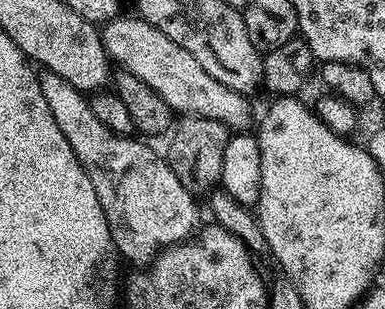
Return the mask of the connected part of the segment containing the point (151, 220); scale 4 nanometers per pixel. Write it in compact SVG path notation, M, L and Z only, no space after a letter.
M46 72L38 83L60 132L64 132L64 140L72 144L76 160L80 160L84 172L88 172L88 180L92 180L92 188L96 188L96 197L100 199L100 208L104 208L114 249L119 255L138 262L134 264L144 264L161 248L195 233L199 225L195 195L180 182L159 151L157 154L152 147L137 142L142 141L137 137L117 134L108 124L100 124L92 112L89 97L72 88L68 80Z

